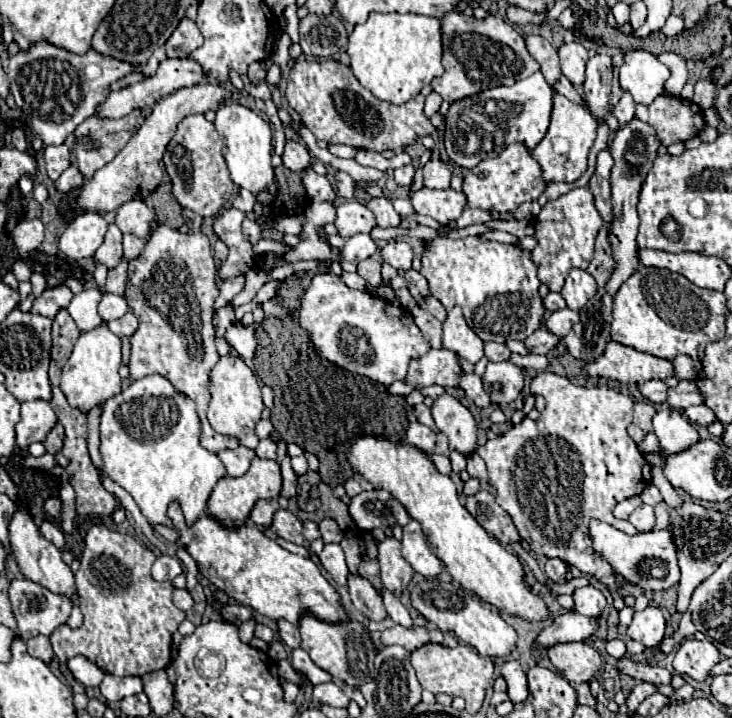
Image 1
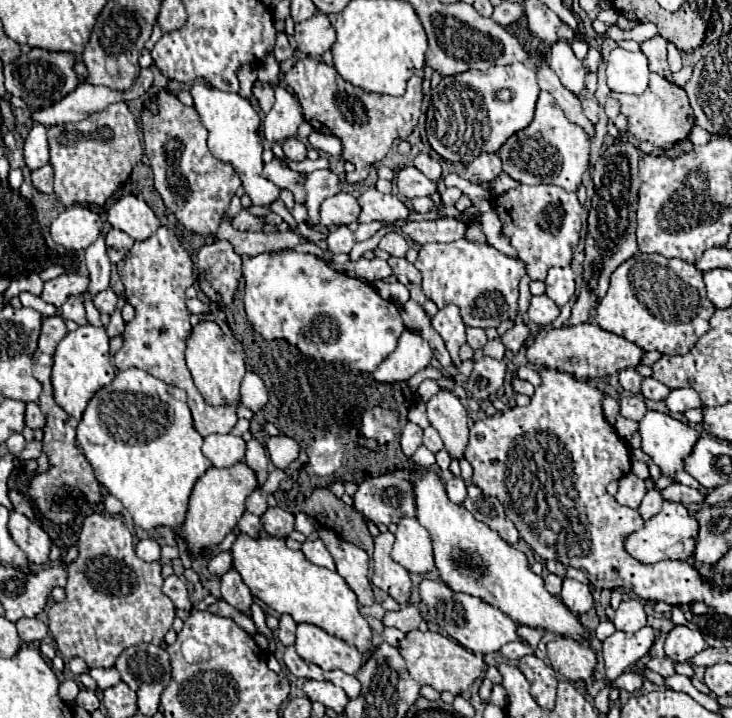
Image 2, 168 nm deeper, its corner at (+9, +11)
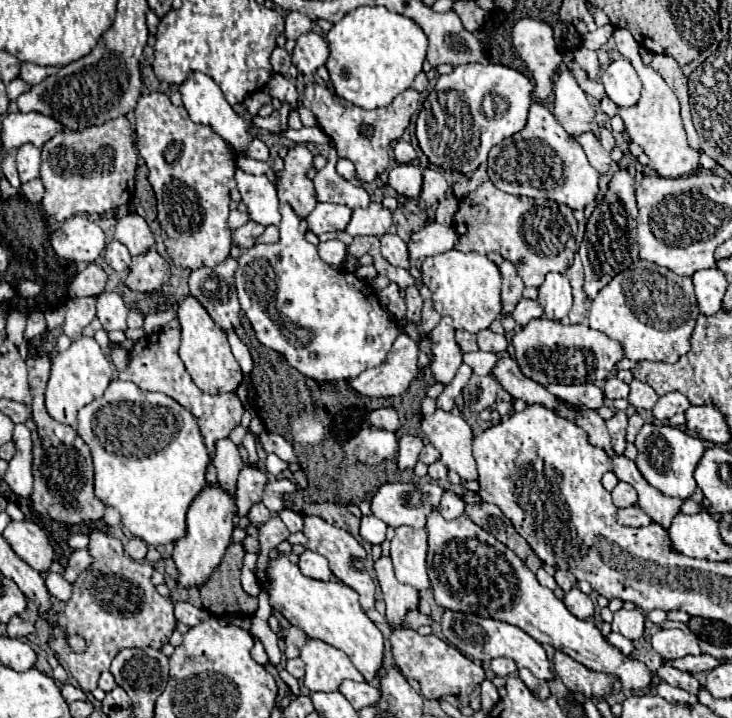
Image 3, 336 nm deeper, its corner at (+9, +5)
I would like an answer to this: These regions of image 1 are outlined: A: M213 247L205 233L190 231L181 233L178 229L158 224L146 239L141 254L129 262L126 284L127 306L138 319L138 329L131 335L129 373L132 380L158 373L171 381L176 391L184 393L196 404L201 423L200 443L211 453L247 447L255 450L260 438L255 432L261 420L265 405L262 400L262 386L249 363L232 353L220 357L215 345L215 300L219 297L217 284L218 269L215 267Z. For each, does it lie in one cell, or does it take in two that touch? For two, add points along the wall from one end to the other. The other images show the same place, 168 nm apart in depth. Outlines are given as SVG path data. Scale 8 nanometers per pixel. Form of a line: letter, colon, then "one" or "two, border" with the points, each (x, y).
A: two, border (220, 357), (210, 371), (210, 400), (206, 416), (215, 430), (235, 438), (239, 446)

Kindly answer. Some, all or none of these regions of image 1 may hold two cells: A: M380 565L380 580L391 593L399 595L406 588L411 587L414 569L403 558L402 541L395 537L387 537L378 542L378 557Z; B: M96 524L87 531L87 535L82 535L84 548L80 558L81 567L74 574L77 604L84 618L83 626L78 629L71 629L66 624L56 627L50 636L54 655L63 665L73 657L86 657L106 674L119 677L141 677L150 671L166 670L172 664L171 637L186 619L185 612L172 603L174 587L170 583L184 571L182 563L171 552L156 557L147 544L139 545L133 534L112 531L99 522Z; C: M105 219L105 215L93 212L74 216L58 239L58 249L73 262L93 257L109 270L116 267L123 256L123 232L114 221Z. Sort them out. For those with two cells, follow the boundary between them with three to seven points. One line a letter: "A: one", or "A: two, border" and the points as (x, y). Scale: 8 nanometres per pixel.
A: one
B: two, border (157, 557), (152, 563), (151, 575), (156, 580), (167, 580), (169, 582)
C: two, border (109, 221), (102, 242), (94, 252), (94, 257)

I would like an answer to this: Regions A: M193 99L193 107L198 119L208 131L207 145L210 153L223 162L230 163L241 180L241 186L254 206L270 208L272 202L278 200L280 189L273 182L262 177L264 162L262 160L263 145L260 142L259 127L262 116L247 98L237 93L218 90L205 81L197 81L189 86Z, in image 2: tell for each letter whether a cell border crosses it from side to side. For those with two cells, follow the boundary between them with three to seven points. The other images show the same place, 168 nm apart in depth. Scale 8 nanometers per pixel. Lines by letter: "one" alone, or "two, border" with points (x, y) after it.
A: one

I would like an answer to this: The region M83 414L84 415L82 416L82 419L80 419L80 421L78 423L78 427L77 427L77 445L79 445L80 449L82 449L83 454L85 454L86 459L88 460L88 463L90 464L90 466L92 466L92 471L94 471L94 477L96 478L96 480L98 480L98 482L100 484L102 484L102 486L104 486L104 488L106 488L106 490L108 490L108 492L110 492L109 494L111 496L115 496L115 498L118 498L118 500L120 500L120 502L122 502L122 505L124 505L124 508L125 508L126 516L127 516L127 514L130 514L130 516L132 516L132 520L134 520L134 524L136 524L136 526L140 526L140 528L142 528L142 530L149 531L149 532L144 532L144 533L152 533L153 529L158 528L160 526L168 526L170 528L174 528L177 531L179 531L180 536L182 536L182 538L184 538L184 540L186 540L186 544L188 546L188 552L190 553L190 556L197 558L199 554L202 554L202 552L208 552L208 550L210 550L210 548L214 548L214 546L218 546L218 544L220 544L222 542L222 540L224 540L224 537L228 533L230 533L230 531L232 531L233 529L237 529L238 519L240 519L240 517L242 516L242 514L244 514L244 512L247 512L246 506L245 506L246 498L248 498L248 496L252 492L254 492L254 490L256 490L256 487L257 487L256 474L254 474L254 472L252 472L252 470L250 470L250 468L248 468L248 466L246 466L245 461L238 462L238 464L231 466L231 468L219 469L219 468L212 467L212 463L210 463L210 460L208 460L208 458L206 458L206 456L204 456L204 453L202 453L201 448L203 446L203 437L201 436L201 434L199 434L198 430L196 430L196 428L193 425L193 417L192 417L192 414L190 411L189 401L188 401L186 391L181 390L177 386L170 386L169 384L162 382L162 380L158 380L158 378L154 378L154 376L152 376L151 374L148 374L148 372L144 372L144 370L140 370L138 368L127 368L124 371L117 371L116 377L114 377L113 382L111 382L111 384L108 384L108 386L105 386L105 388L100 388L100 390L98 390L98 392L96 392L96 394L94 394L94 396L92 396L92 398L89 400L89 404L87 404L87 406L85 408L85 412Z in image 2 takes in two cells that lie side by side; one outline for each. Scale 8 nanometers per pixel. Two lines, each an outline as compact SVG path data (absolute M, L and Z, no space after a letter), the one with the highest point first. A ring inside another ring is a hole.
M127 368L124 371L117 371L113 382L108 384L108 386L105 386L105 388L100 388L100 390L92 396L83 414L84 415L82 416L82 419L80 419L77 427L77 445L82 449L88 463L92 466L92 471L94 471L96 480L110 492L109 494L111 496L115 496L115 498L118 498L118 500L122 502L126 516L127 514L130 514L136 526L140 526L142 530L149 531L144 533L152 533L153 529L160 526L168 526L179 531L185 521L190 493L192 492L192 489L194 489L194 485L206 470L212 467L210 460L208 460L208 458L204 456L204 453L202 453L201 448L203 446L203 437L193 425L193 417L189 407L187 392L181 390L177 386L170 386L169 384L162 382L162 380L154 378L154 376L148 374L148 372L144 372L144 370Z
M245 461L231 468L208 468L197 480L190 493L185 521L179 530L180 536L186 540L190 556L197 558L202 552L218 546L224 537L233 529L237 529L238 519L246 511L246 498L256 490L256 474L246 466Z

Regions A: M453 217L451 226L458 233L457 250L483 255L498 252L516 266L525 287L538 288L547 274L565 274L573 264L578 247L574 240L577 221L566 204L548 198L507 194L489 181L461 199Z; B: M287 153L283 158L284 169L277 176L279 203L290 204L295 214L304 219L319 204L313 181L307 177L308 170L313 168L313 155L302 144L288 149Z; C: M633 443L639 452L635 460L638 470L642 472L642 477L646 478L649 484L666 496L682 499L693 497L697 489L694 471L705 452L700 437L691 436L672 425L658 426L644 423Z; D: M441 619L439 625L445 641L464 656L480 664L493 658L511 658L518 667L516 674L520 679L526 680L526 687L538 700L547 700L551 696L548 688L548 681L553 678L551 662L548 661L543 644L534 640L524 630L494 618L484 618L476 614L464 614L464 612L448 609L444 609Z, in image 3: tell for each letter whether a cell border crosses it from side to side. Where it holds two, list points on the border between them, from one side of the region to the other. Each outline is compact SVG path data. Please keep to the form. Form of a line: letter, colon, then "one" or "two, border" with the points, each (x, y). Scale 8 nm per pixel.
A: one
B: one
C: one
D: two, border (518, 669), (525, 667), (537, 677), (547, 681)

